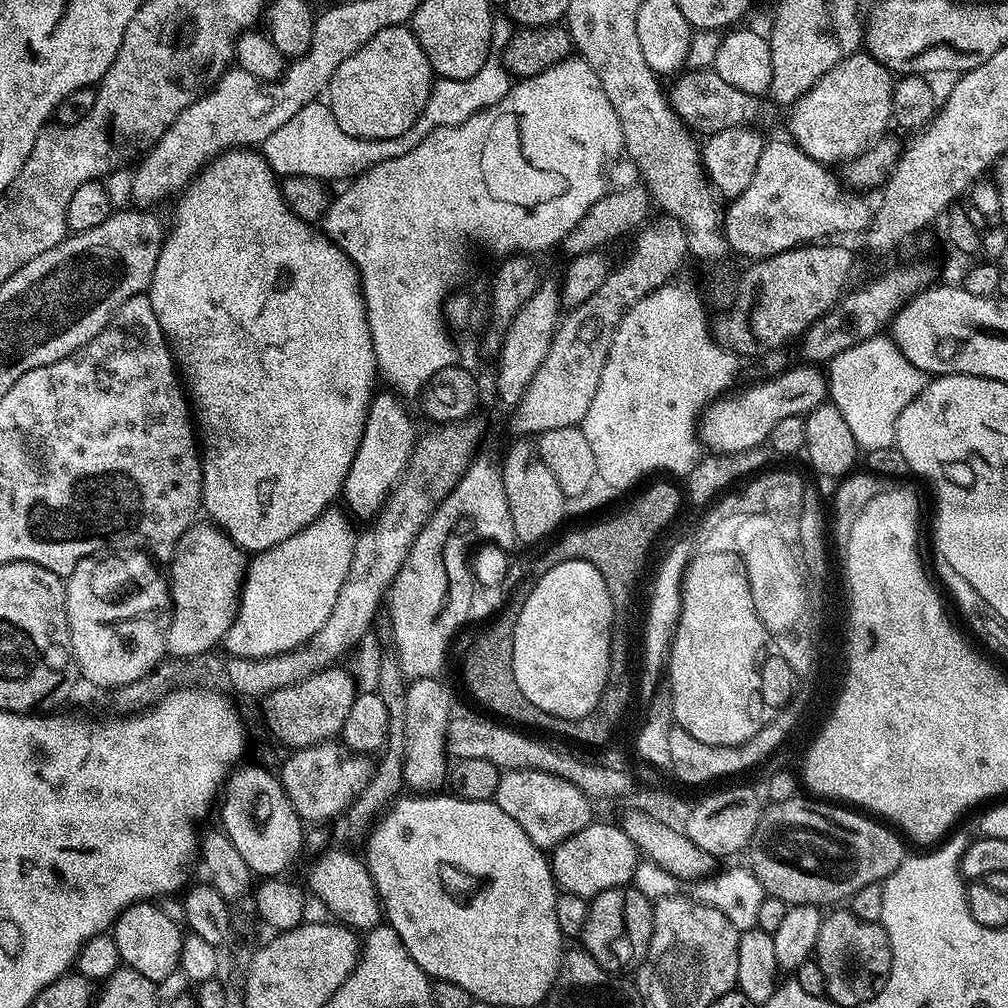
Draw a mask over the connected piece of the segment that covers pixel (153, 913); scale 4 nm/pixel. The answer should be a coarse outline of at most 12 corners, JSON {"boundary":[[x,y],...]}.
{"boundary":[[156,902],[131,904],[110,935],[123,967],[177,975],[185,933]]}

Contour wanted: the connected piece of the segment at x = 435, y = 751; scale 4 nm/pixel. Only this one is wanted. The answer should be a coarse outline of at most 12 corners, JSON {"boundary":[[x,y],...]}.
{"boundary":[[443,679],[404,689],[404,782],[436,794],[450,771]]}

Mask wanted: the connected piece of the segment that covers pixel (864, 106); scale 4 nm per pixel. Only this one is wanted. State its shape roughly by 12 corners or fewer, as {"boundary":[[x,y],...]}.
{"boundary":[[859,50],[790,105],[825,166],[885,135],[894,73]]}

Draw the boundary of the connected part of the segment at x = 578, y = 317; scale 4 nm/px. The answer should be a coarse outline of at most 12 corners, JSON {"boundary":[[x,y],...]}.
{"boundary":[[659,215],[557,325],[513,437],[583,423],[618,322],[669,283],[682,224]]}

